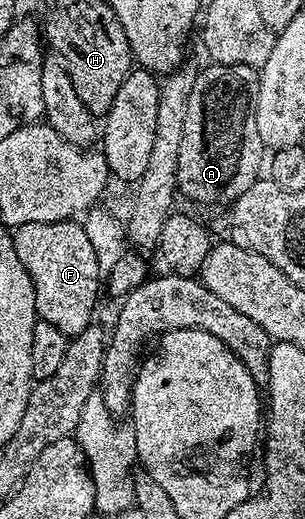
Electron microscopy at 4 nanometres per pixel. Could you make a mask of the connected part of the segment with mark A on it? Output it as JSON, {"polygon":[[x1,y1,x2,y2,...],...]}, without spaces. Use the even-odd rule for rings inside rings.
{"polygon":[[208,64,196,75,196,83,186,104,186,128,182,128,182,148,178,151,178,172,176,185,181,195,185,194,192,202,201,202,204,206,223,207,233,202,250,184,261,177,266,162,266,147,262,136,258,136,256,123,256,93,260,75,257,67,246,64,218,66]]}

